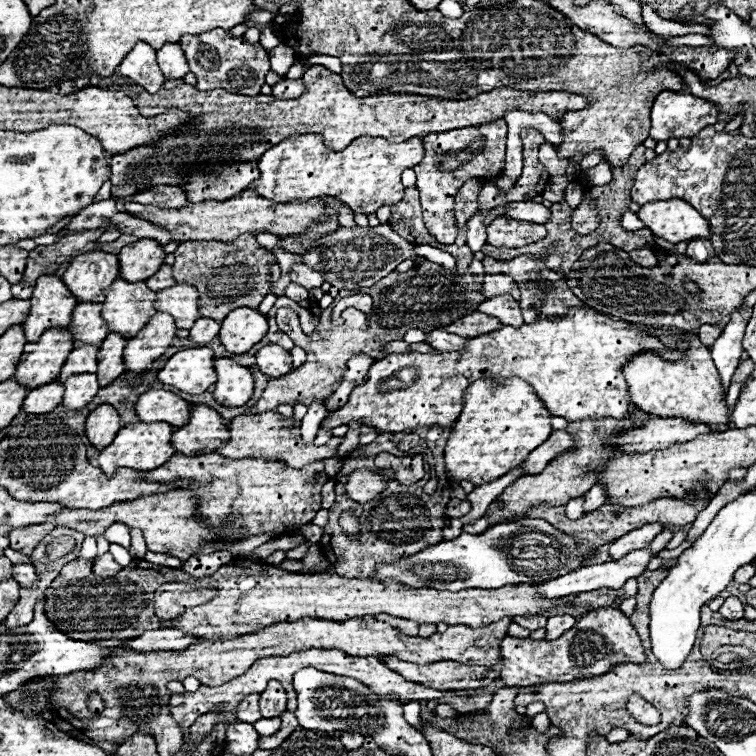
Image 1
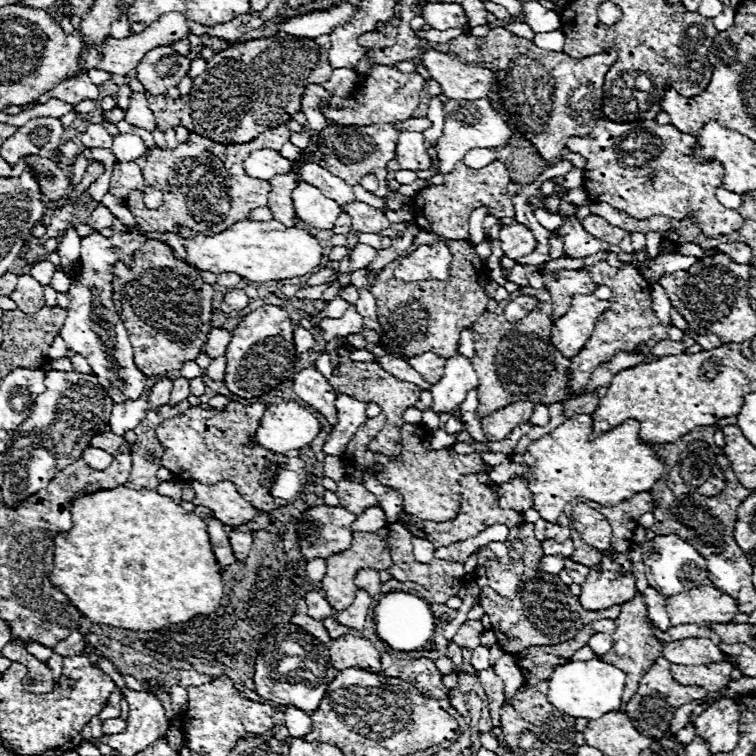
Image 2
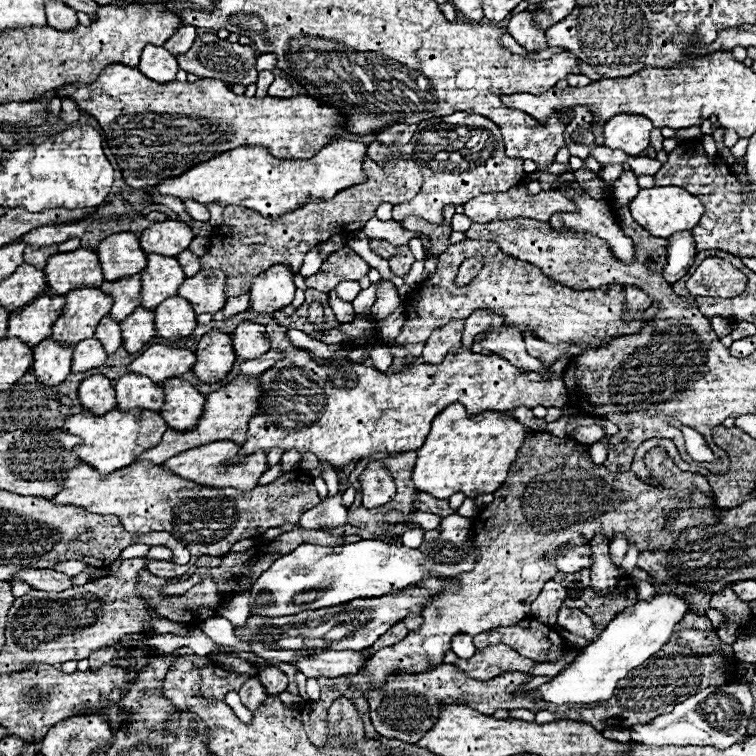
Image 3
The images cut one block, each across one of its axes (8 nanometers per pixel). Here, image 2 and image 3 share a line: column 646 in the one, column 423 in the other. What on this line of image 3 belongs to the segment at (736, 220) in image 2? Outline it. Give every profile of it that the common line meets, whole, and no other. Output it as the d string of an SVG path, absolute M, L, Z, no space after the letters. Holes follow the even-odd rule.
M450 114L446 118L430 118L418 124L418 132L408 144L388 148L384 156L410 156L418 162L424 184L410 202L396 204L392 208L392 218L402 222L404 216L420 216L432 224L442 224L442 210L446 204L466 204L478 194L506 192L518 186L524 178L522 160L508 158L504 152L504 140L500 128L480 114ZM432 150L432 152L430 152ZM458 154L458 162L450 162L450 156Z

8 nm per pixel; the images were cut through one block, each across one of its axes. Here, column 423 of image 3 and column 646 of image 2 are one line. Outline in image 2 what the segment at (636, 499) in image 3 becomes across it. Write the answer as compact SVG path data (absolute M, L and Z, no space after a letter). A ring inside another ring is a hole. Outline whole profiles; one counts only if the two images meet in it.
M636 594L634 600L624 602L622 612L616 618L616 632L612 634L614 646L608 654L602 656L602 662L610 662L610 664L618 666L622 672L626 672L625 688L620 707L620 710L623 711L626 708L626 702L637 692L642 674L646 674L646 670L650 670L650 666L654 664L654 658L662 656L662 642L650 632L650 628L646 624L646 618L648 618L648 614L646 614L646 606L644 606L644 600L642 600L640 594Z

